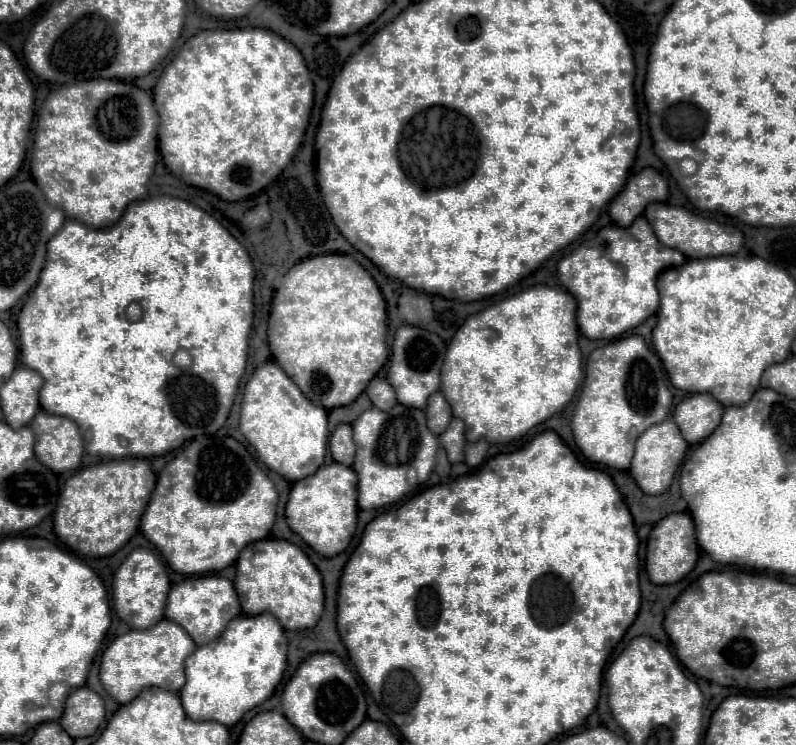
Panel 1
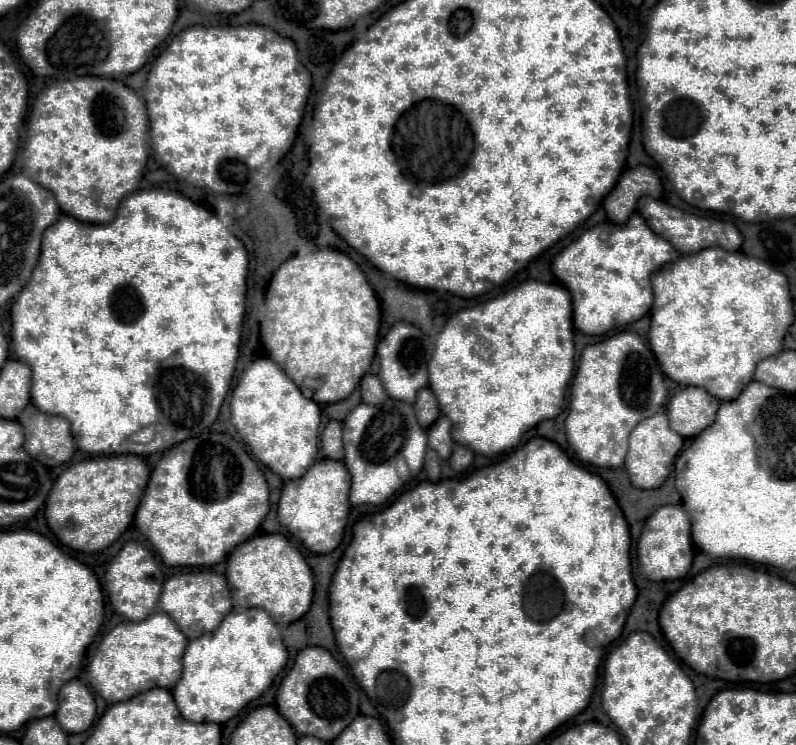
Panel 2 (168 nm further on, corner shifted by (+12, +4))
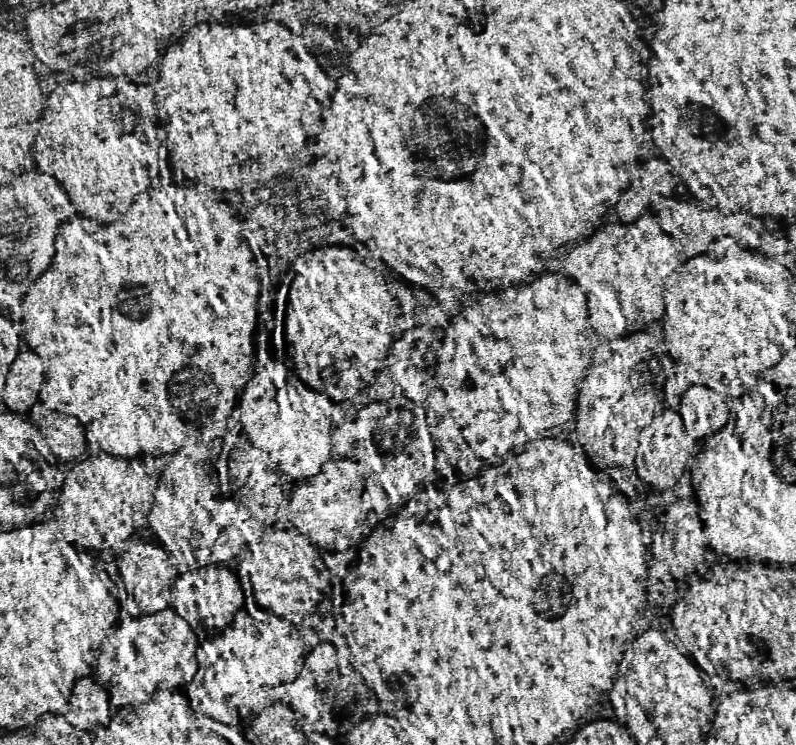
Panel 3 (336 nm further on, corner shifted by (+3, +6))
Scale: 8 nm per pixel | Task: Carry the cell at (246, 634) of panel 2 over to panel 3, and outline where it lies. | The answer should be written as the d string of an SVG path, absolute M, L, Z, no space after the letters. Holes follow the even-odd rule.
M241 609L227 629L199 645L199 673L195 681L187 685L191 707L211 721L233 721L237 715L256 707L259 701L265 701L275 687L284 685L289 673L295 677L302 659L301 647L289 621L267 609L257 609L253 613Z

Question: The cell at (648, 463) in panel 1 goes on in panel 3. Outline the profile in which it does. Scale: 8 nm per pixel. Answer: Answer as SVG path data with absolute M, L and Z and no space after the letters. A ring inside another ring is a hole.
M667 411L667 413L657 415L647 427L641 429L641 443L635 457L635 467L637 467L639 477L647 481L649 485L671 487L683 473L683 465L685 465L691 445L693 445L693 437L691 433L687 433L679 413Z

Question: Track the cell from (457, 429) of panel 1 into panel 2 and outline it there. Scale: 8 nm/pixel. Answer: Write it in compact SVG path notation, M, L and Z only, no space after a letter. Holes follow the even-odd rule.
M444 415L434 423L434 427L428 427L428 447L434 449L442 459L450 457L452 449L452 435L450 435L450 419Z

